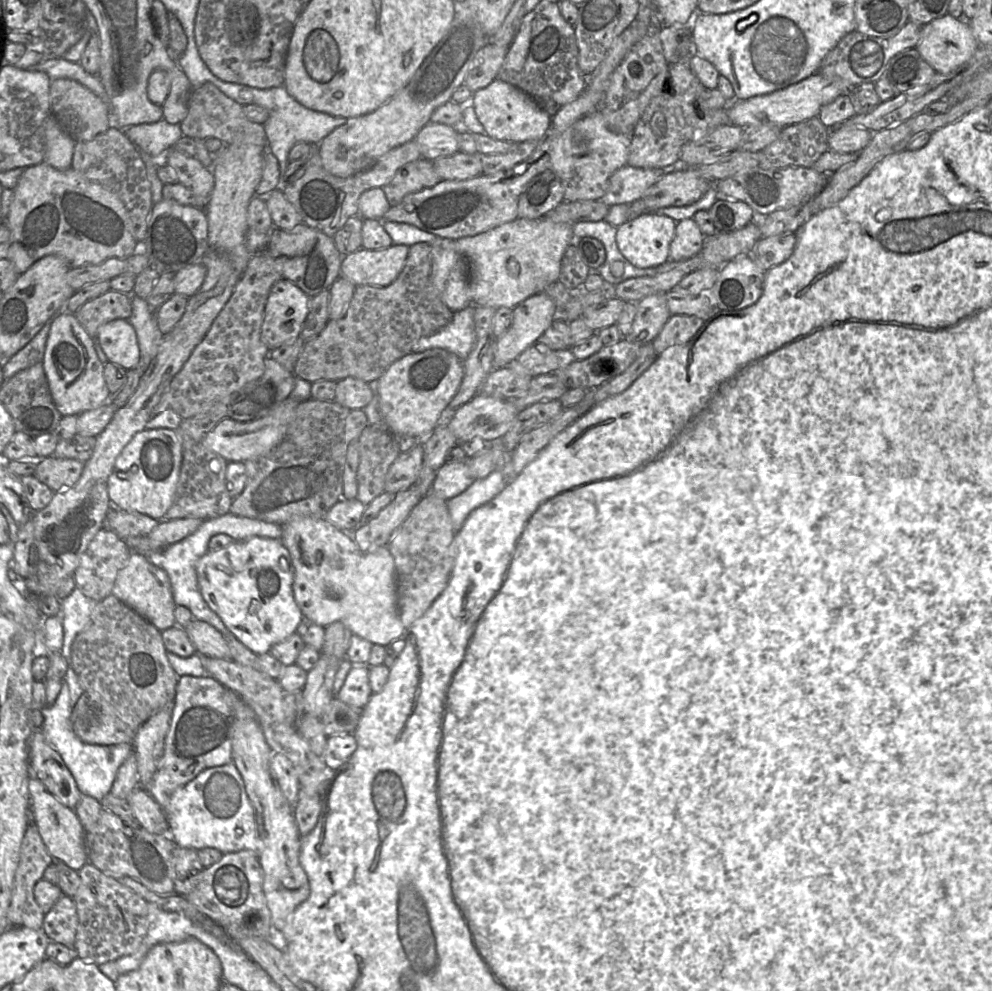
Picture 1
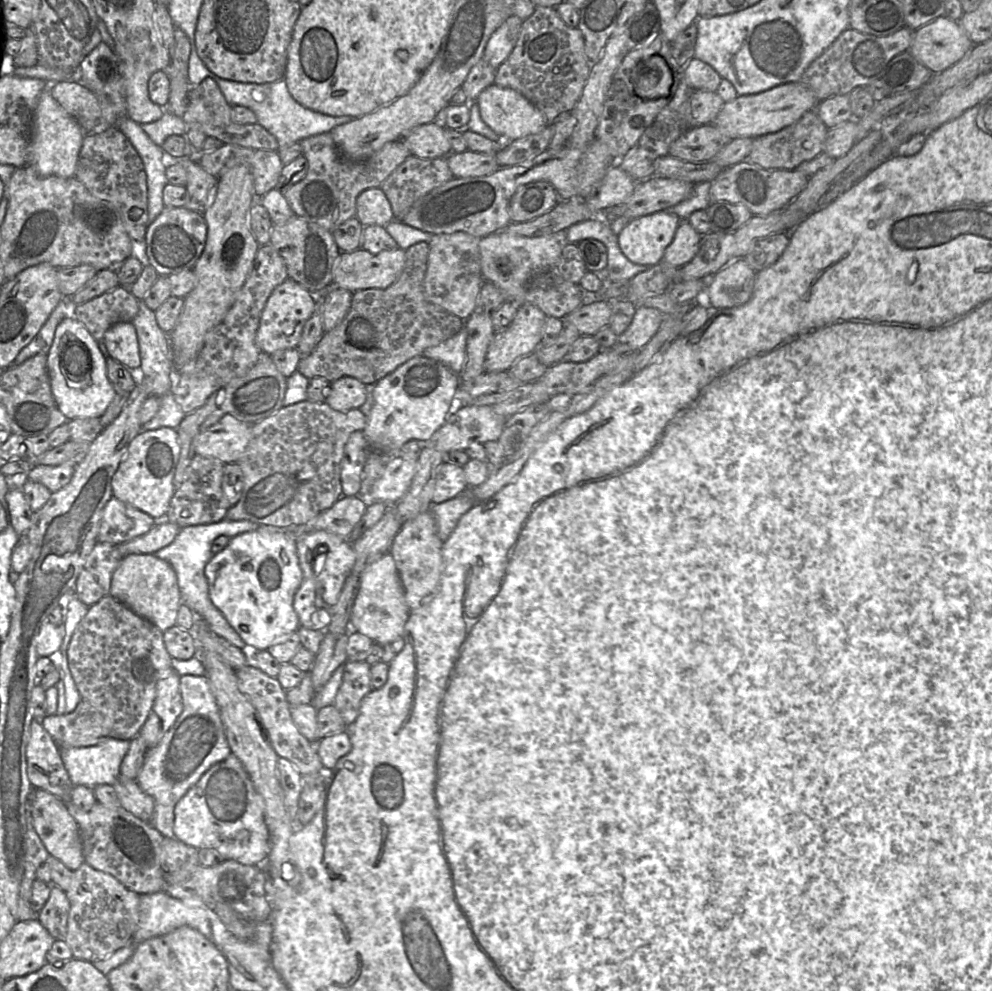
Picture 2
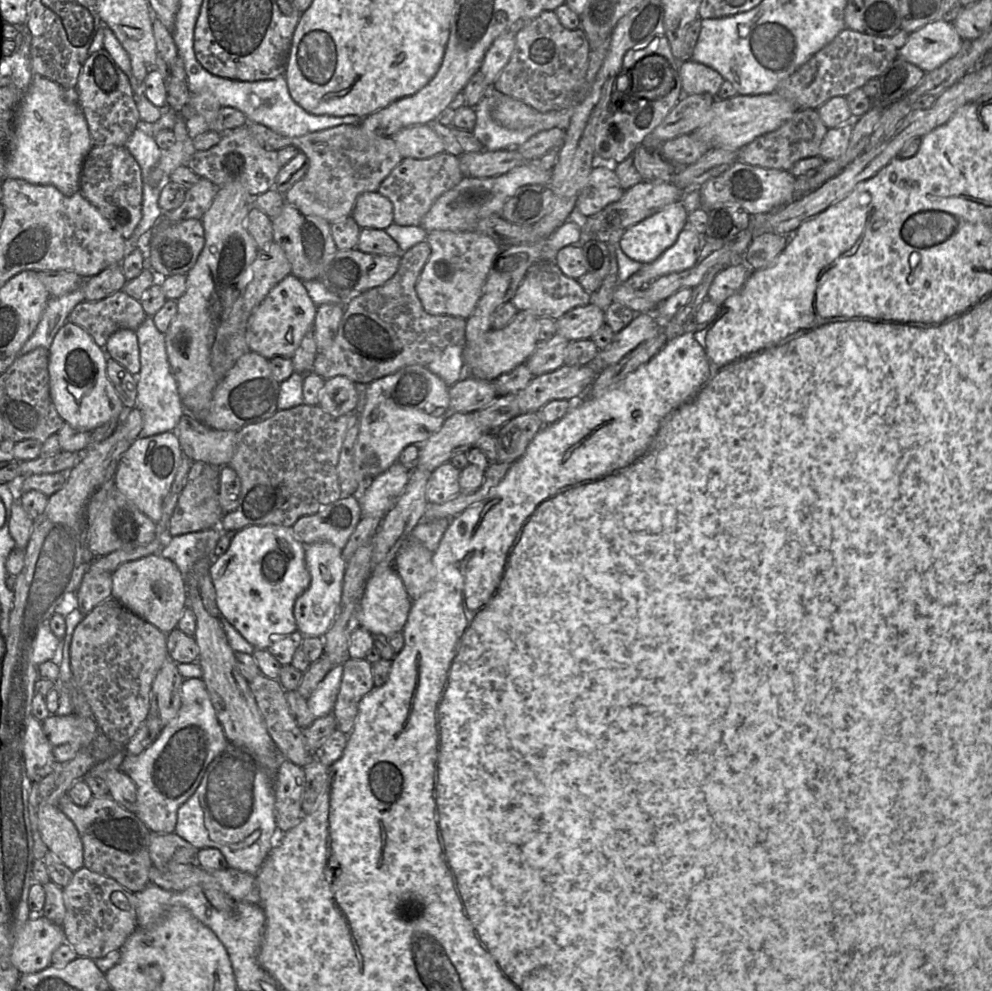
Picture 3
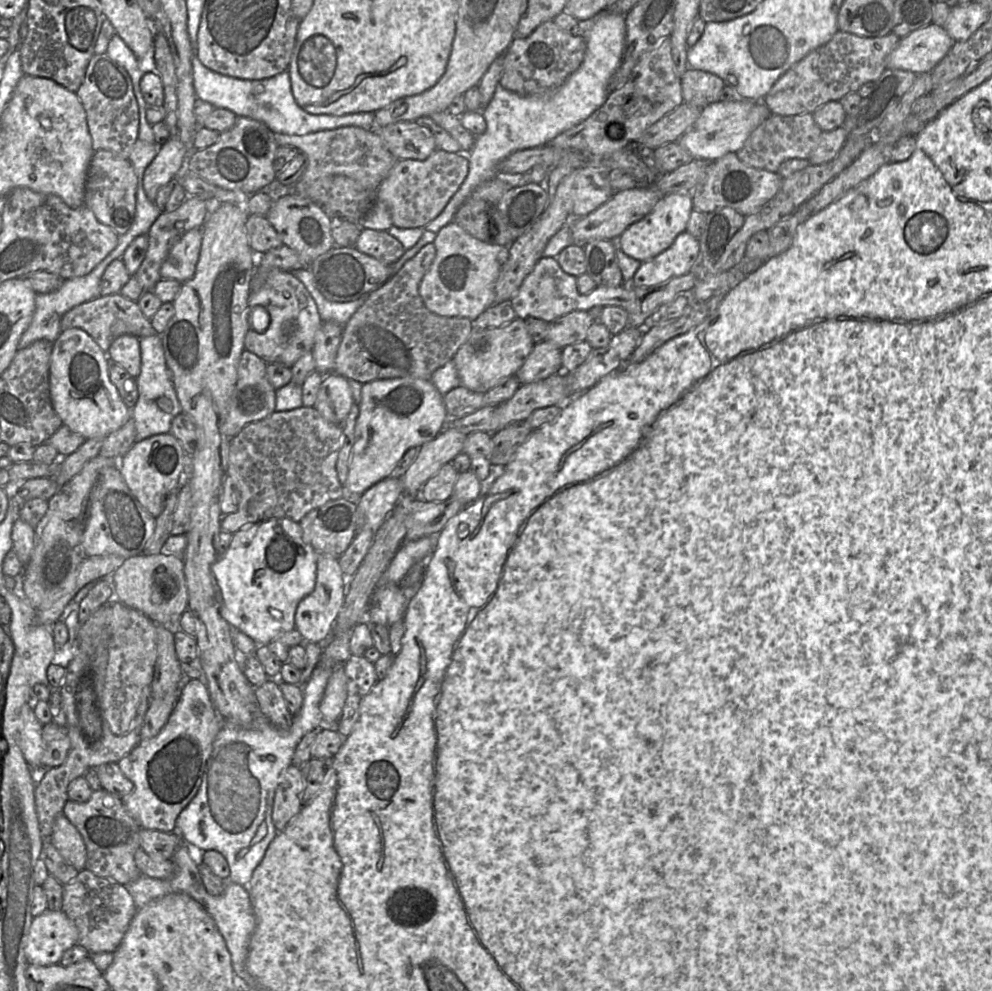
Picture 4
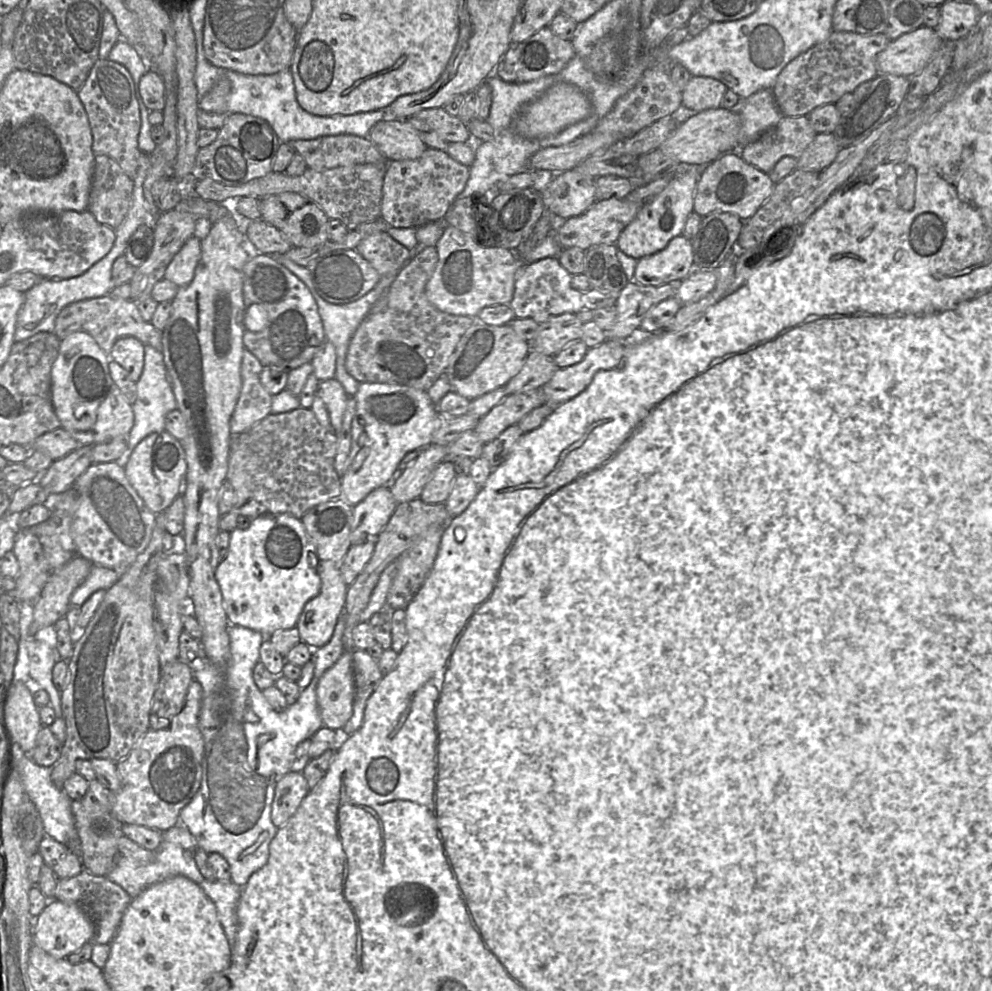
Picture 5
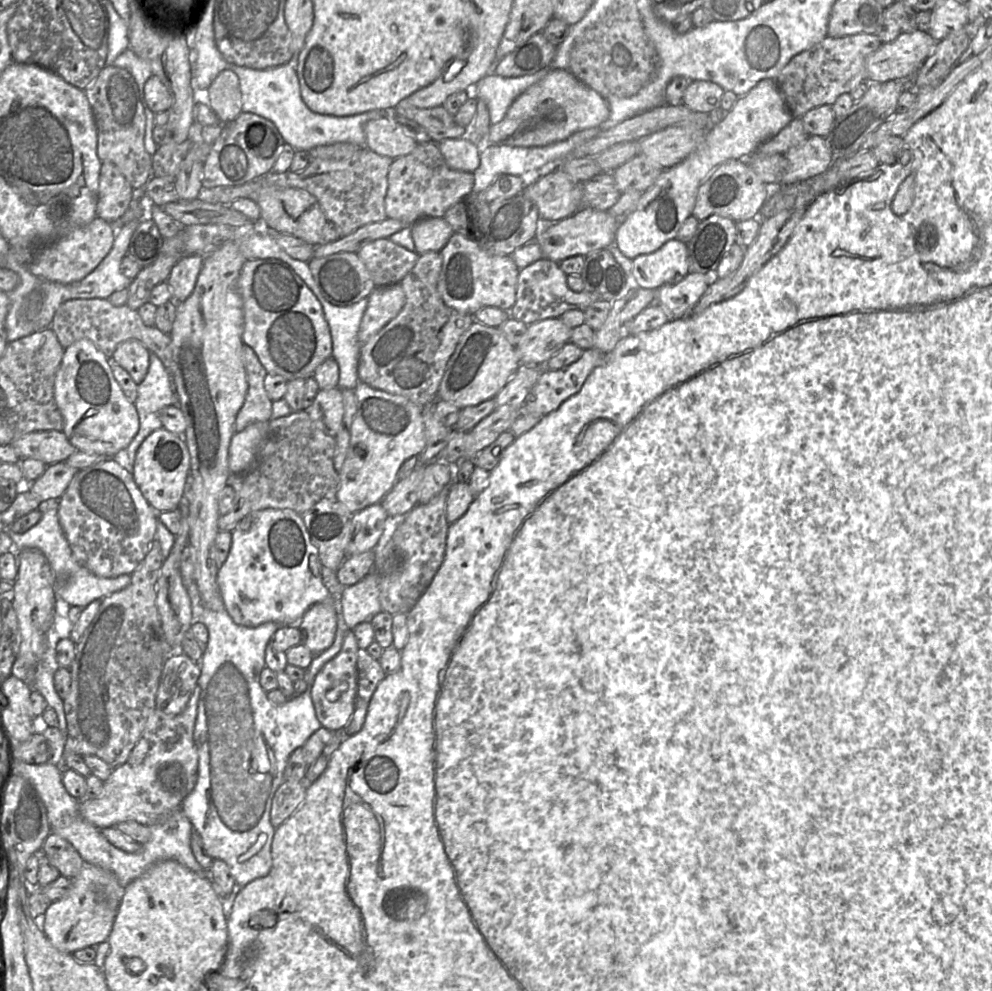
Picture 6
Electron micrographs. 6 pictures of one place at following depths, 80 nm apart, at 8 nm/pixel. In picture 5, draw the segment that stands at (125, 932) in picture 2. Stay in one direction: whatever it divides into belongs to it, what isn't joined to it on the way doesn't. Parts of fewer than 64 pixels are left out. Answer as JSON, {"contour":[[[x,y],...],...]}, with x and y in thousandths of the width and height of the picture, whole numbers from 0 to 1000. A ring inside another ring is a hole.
{"contour":[[[85,877],[80,883],[58,889],[55,907],[66,911],[78,911],[96,936],[93,951],[111,953],[121,934],[124,923],[130,914],[132,904],[108,884],[97,884]]]}

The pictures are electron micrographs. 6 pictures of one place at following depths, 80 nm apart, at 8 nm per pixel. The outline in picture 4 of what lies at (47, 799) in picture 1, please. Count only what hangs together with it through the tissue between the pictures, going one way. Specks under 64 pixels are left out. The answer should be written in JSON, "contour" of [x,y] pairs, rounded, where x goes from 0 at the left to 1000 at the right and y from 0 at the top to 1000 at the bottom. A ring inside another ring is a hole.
{"contour":[[[65,821],[56,824],[50,850],[79,879],[86,877],[87,855],[84,846]]]}

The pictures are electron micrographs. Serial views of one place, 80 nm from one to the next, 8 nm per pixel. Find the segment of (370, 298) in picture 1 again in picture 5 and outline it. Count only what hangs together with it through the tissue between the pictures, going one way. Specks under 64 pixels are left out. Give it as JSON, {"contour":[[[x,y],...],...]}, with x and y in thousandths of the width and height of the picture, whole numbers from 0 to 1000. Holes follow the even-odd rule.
{"contour":[[[439,248],[424,251],[389,294],[389,311],[372,316],[359,332],[348,371],[361,385],[400,387],[431,395],[450,373],[461,347],[480,321],[446,315],[431,303],[428,292],[442,260]]]}

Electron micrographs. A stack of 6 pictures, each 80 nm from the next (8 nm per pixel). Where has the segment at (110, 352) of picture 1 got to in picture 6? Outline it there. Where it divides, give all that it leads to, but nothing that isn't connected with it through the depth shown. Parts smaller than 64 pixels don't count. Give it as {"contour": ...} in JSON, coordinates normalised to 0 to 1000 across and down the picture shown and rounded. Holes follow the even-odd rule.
{"contour":[[[138,343],[121,346],[112,360],[112,364],[125,371],[134,384],[140,388],[150,371],[151,354]]]}

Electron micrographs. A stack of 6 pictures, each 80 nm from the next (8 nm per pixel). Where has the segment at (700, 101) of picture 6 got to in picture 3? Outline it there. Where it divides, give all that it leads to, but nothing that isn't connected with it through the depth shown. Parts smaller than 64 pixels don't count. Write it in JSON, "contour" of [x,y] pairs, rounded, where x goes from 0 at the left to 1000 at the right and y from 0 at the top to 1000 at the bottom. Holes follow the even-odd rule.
{"contour":[[[694,61],[685,65],[689,96],[716,95],[723,97],[731,80],[719,69]]]}

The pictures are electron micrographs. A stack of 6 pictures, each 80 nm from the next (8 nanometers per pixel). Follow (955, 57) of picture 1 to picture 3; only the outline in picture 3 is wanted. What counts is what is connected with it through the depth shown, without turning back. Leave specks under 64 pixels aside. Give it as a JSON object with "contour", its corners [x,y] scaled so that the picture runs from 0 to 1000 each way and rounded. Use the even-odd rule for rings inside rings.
{"contour":[[[945,19],[917,33],[905,58],[936,74],[961,59],[970,44],[961,24]]]}

